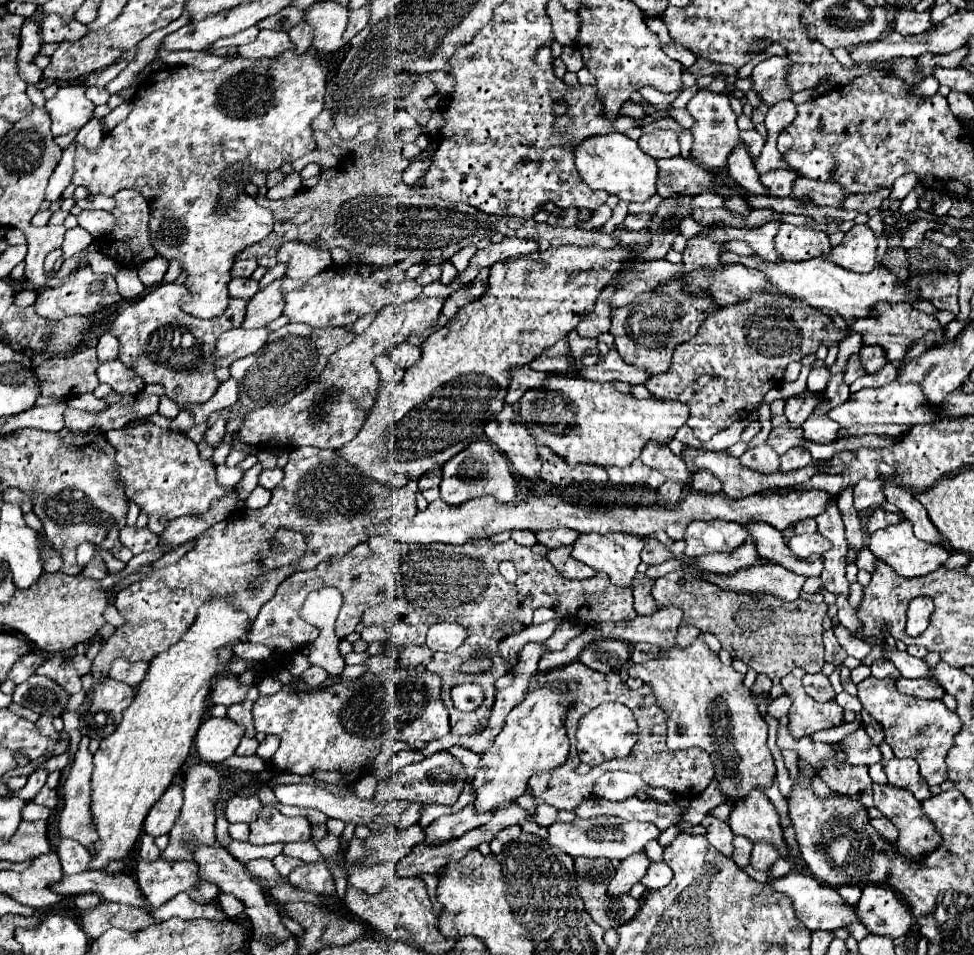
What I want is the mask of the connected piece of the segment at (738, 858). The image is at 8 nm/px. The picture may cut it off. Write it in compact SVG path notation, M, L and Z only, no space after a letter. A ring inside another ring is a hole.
M734 837L732 861L734 861L740 869L748 865L748 861L750 861L750 849L752 849L752 843L746 841L746 837Z

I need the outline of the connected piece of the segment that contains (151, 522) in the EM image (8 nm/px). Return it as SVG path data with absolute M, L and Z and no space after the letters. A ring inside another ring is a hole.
M138 423L130 433L116 429L108 431L106 437L116 449L118 487L122 483L126 499L148 515L148 529L156 535L178 517L206 513L210 503L226 493L226 487L216 483L216 465L202 461L196 443L180 431L160 429L154 423Z

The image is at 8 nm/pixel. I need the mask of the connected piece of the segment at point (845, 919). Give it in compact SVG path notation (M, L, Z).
M790 873L786 877L780 877L780 879L772 879L770 881L772 889L778 891L778 893L784 893L788 897L792 897L794 901L794 911L796 911L796 917L802 919L802 923L810 929L810 931L836 931L840 927L846 927L846 925L852 925L852 923L860 923L858 917L854 917L854 905L848 905L836 889L830 889L826 885L822 885L820 881L816 881L814 877L808 877L808 875L802 875L802 873Z

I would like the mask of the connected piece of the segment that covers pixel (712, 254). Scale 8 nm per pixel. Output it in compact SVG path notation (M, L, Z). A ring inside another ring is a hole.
M702 237L688 239L684 251L682 251L682 265L684 271L690 269L718 269L720 257L718 257L718 243Z

